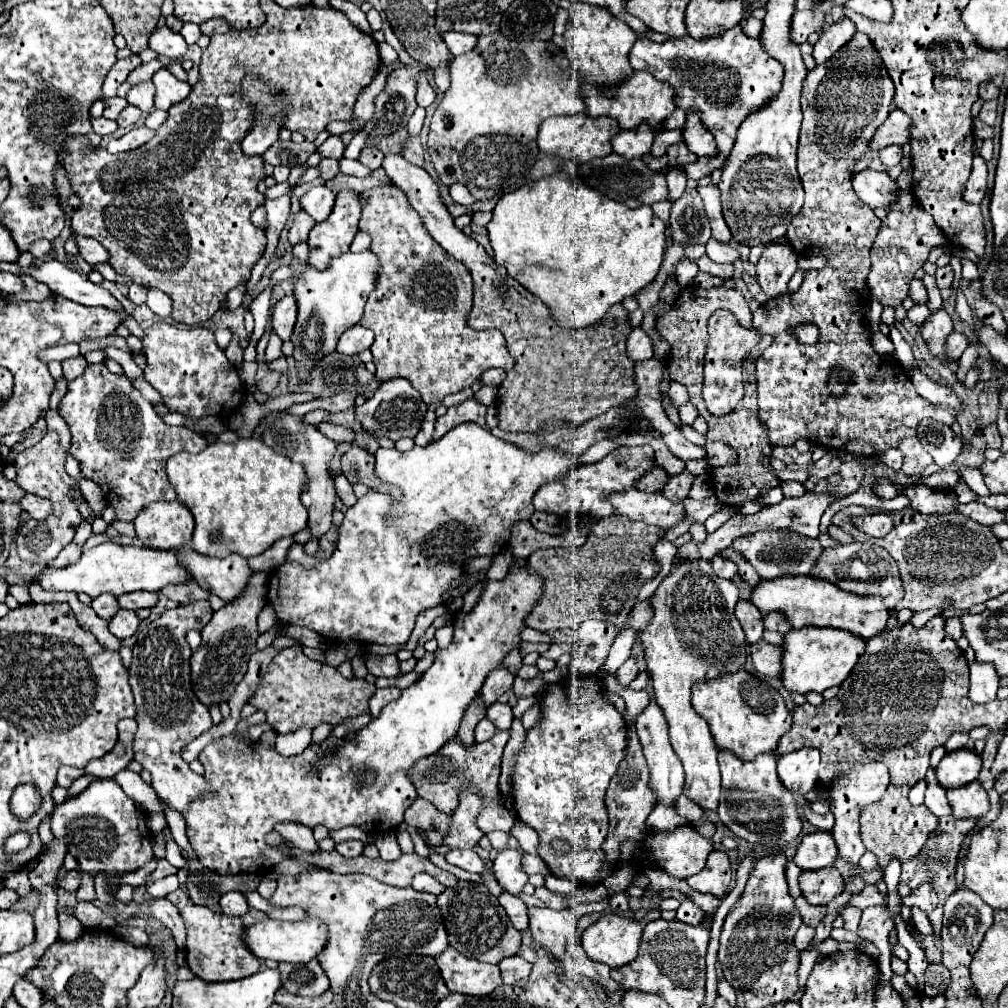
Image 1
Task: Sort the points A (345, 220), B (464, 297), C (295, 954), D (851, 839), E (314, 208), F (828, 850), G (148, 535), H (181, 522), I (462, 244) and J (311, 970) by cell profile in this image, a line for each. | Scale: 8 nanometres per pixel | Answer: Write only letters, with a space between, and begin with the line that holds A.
A
B
C
D
E
F
G H
I
J

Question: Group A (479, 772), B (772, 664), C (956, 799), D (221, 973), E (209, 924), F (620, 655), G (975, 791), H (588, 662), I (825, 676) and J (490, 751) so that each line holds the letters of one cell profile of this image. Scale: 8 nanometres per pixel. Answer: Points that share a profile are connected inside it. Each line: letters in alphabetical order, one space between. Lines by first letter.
A J
B
C G
D E
F
H
I

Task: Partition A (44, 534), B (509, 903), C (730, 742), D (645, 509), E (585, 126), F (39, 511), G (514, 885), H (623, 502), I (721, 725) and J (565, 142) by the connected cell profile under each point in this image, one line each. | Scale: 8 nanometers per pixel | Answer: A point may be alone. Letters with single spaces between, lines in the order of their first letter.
A
B
C I
D H
E J
F
G

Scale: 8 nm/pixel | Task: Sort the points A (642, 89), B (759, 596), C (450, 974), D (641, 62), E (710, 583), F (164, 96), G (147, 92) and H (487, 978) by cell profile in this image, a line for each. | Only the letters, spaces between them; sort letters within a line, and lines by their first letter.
A
B
C H
D
E
F
G

